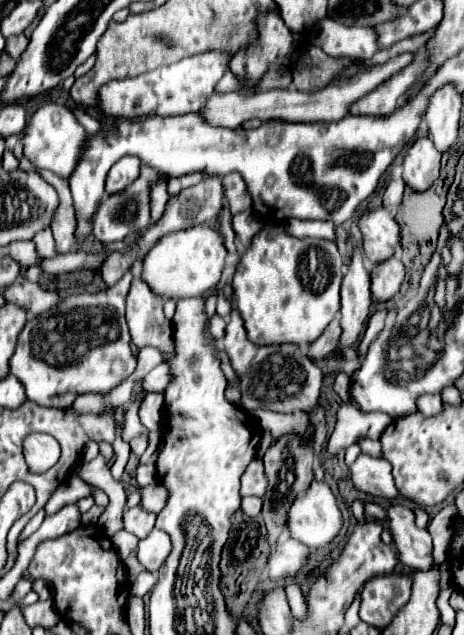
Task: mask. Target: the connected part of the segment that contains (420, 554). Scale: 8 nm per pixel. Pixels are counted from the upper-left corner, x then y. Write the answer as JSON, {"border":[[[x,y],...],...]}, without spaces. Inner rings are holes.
{"border":[[[393,505],[389,511],[389,527],[399,553],[399,561],[413,571],[425,571],[435,565],[431,535],[415,525],[415,513],[411,505]]]}

